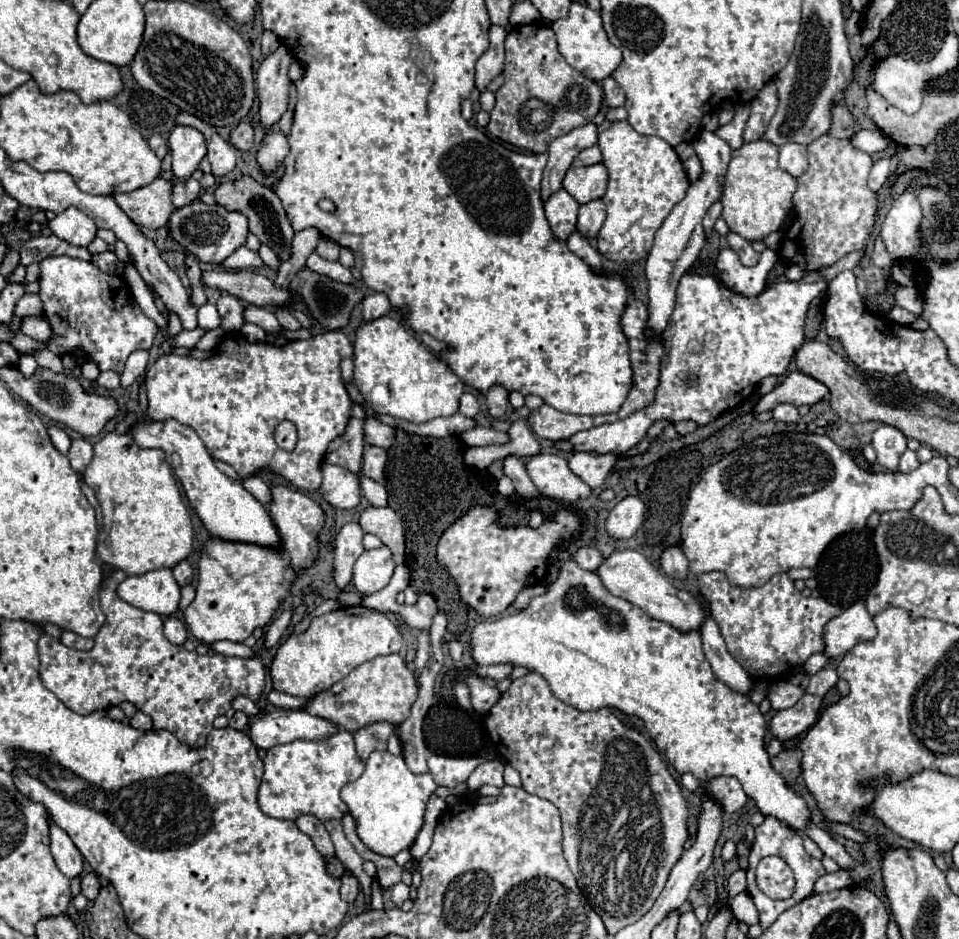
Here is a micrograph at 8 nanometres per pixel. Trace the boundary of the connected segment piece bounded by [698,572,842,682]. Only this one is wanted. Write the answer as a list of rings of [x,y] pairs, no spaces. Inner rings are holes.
[[[706,572],[698,576],[698,590],[708,602],[710,616],[718,624],[728,652],[754,680],[786,680],[794,668],[824,650],[824,626],[842,612],[840,606],[824,598],[802,596],[788,574],[776,574],[760,588],[734,588],[724,572]]]

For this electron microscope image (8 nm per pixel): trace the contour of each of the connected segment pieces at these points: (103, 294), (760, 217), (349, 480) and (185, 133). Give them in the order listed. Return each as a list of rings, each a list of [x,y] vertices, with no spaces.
[[[52,256],[40,262],[40,298],[44,302],[44,316],[48,322],[52,322],[54,334],[52,340],[46,344],[56,354],[66,352],[86,352],[88,358],[96,360],[100,370],[114,370],[122,372],[126,358],[134,350],[148,350],[152,346],[152,340],[158,332],[158,326],[146,318],[136,304],[130,304],[128,288],[124,280],[116,274],[106,274],[98,270],[92,262],[70,258],[70,256]]]
[[[754,140],[732,152],[726,172],[726,188],[722,194],[722,218],[732,232],[748,242],[764,240],[768,234],[778,232],[792,210],[792,196],[796,180],[778,166],[778,146],[768,140]]]
[[[324,462],[322,464],[320,494],[334,508],[352,510],[352,508],[356,508],[360,504],[358,476],[350,474],[350,470],[346,470],[342,466],[334,466],[334,464]]]
[[[176,126],[170,132],[168,146],[172,152],[172,174],[176,180],[190,180],[200,160],[206,156],[206,140],[192,126]]]

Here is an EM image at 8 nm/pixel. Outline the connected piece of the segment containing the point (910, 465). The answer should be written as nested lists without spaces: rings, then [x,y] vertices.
[[[906,450],[904,454],[902,454],[902,458],[900,458],[900,472],[912,472],[912,470],[916,470],[918,468],[918,458],[916,458],[916,452],[912,452],[912,450]]]

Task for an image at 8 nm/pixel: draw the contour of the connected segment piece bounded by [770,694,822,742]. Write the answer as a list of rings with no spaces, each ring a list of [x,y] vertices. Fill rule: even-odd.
[[[804,694],[792,708],[778,710],[774,720],[770,720],[770,734],[778,740],[790,740],[802,732],[806,732],[818,718],[822,708],[822,698]]]

